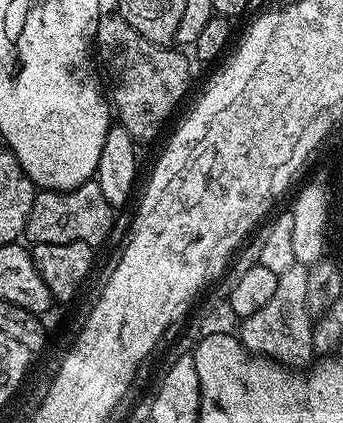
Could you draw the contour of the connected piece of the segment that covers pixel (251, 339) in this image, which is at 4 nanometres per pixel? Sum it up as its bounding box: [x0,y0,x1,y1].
[239,265,314,367]

